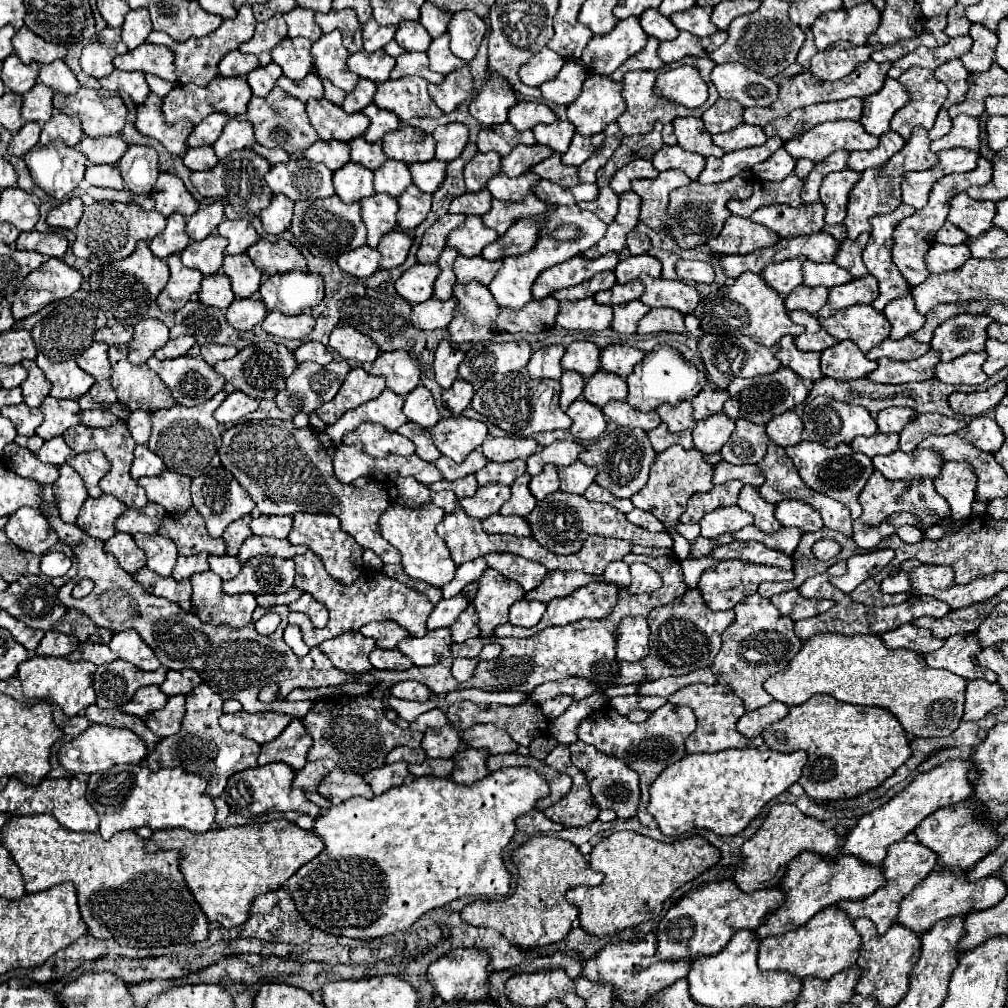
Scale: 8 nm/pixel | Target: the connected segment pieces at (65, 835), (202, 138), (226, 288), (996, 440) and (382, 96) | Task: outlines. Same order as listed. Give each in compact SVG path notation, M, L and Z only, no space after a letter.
M27 815L13 817L3 831L1 841L9 849L11 857L21 869L27 893L47 891L53 885L71 881L77 889L79 909L83 921L89 927L89 933L97 939L115 939L125 947L169 947L179 943L205 941L209 937L209 921L199 909L199 903L191 897L185 877L179 869L177 851L155 851L147 853L143 849L145 841L135 831L121 831L109 841L103 841L99 833L75 833L61 827L51 815Z
M211 113L207 119L203 119L199 125L195 125L191 137L187 139L187 145L189 147L213 145L219 139L219 135L221 135L221 131L229 119L231 117L227 117L225 113Z
M215 273L203 279L201 289L199 289L199 299L205 305L217 307L217 309L227 309L231 305L231 301L235 299L233 291L231 291L231 281L225 273Z
M993 415L975 417L967 427L959 429L957 435L983 451L997 451L1005 441L1005 435Z
M401 77L397 81L383 81L377 85L375 105L379 109L393 111L401 121L413 117L439 119L443 111L435 105L427 91L427 81L423 77Z

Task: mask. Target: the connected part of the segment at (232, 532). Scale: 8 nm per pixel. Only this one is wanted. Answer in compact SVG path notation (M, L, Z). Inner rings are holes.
M249 513L249 515L245 515L245 517L233 521L233 523L225 529L223 539L225 539L225 543L227 543L227 553L229 553L229 555L237 555L241 543L243 543L247 537L251 537L251 527L249 527L251 519L253 519L253 515Z

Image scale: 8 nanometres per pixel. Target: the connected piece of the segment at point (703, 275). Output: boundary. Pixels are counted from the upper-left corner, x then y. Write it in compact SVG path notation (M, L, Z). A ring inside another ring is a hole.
M679 259L675 265L679 279L693 281L693 283L711 283L715 279L715 271L709 263L703 261L683 261Z

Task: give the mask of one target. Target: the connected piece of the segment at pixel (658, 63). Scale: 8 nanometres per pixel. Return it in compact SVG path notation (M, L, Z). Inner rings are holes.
M649 37L647 45L645 45L637 55L633 55L631 59L627 59L627 61L611 75L611 79L613 79L613 81L623 81L623 75L625 75L627 71L633 71L633 69L659 71L665 63L657 57L657 45L659 45L659 41L657 41L655 37Z

